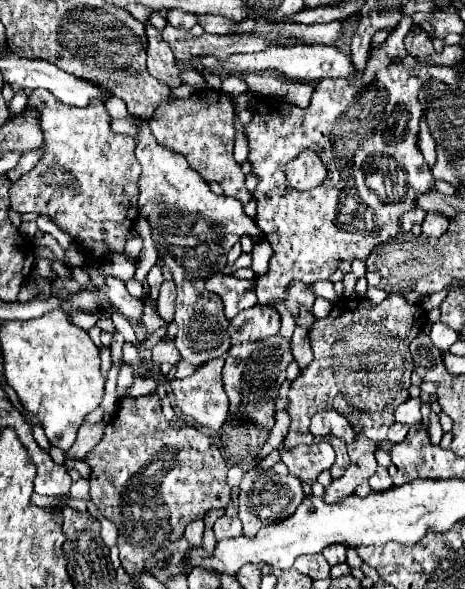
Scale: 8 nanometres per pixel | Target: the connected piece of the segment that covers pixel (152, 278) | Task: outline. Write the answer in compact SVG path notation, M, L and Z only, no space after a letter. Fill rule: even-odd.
M158 264L150 270L150 274L146 276L146 282L148 282L148 286L150 286L150 296L152 296L152 300L156 302L156 300L158 300L158 290L160 290L160 284L164 282L162 272L160 272L160 266L158 266Z

